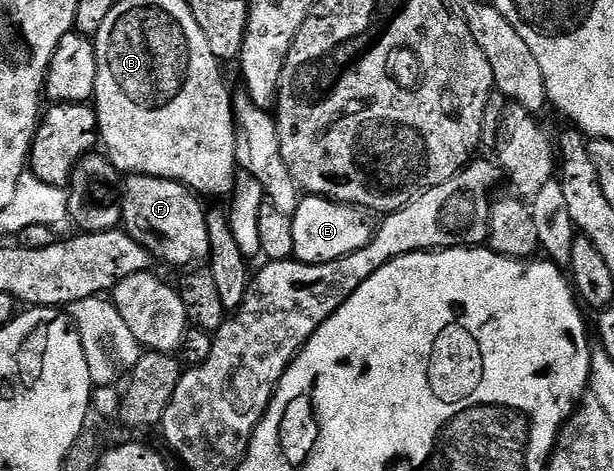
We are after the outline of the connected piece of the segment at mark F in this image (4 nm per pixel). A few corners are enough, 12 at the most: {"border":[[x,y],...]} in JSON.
{"border":[[122,182],[122,229],[153,259],[195,267],[206,210],[181,182]]}

